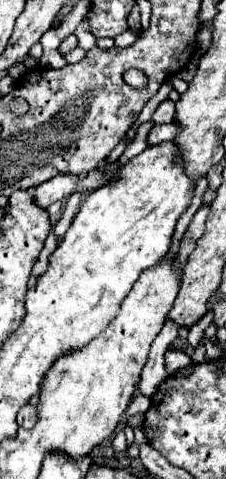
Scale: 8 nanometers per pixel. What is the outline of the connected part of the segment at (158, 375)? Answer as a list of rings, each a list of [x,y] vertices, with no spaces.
[[[165,323],[161,333],[157,335],[157,339],[151,345],[151,353],[149,353],[149,361],[145,363],[143,371],[141,371],[141,379],[137,383],[137,389],[141,395],[145,397],[153,397],[157,393],[157,387],[167,379],[167,371],[165,371],[165,351],[169,347],[169,343],[173,339],[177,339],[177,331],[179,327],[173,327],[171,323]]]

